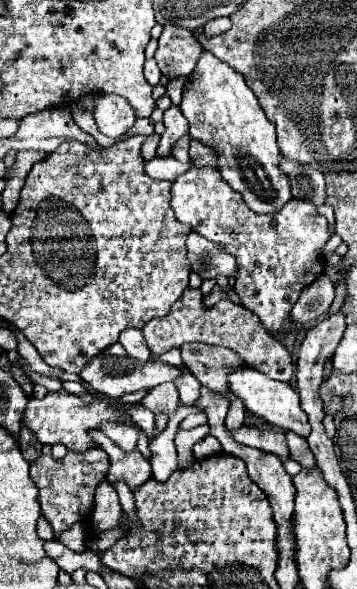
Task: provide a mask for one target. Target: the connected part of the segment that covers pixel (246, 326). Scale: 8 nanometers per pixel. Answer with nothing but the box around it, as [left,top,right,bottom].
[142,289,294,383]

